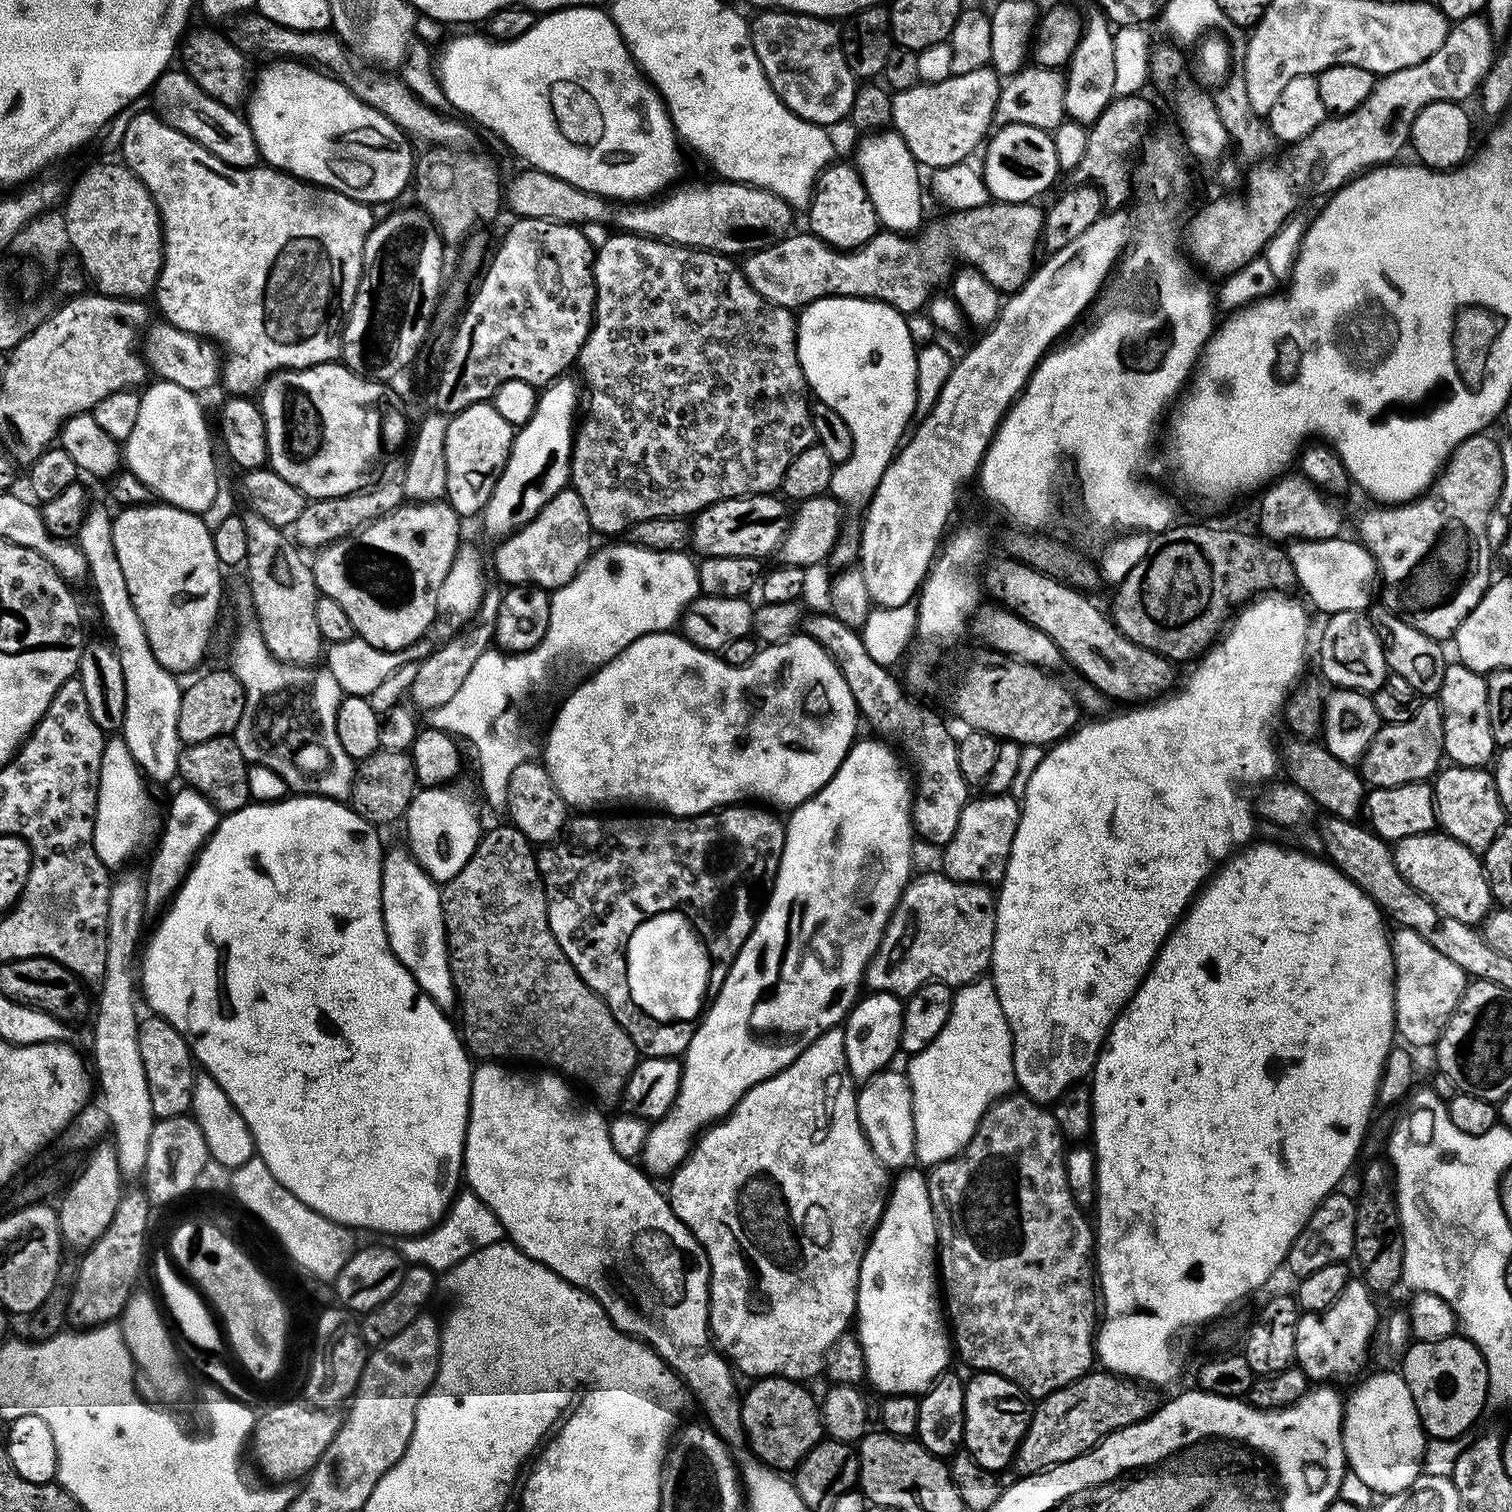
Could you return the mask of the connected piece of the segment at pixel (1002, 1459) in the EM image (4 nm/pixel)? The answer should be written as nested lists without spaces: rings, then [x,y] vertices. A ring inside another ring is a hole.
[[[976,1372],[964,1385],[963,1447],[986,1470],[1000,1474],[1003,1468],[1017,1459],[1020,1443],[1023,1442],[1034,1409],[1033,1401],[1014,1382],[993,1372]]]

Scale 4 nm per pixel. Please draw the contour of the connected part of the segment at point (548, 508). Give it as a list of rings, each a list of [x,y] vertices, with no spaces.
[[[565,490],[550,498],[546,506],[528,524],[503,537],[496,548],[496,572],[509,585],[536,584],[555,590],[570,583],[584,567],[590,553],[594,533],[586,518],[586,506],[580,504],[578,494]]]

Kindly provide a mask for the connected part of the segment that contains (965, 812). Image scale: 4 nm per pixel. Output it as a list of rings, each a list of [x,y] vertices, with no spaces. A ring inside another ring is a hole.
[[[992,794],[989,800],[973,799],[961,810],[957,829],[948,844],[943,845],[943,875],[963,884],[999,885],[1004,878],[1004,867],[1008,864],[1008,855],[1018,830],[1021,805],[1011,800],[1008,794]]]

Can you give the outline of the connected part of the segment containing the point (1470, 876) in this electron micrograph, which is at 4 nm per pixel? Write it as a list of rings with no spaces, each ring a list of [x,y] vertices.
[[[1440,830],[1407,836],[1395,841],[1392,857],[1398,866],[1398,874],[1402,874],[1402,878],[1406,878],[1410,886],[1414,886],[1414,890],[1421,892],[1438,911],[1450,914],[1450,918],[1458,918],[1458,922],[1476,926],[1488,917],[1489,912],[1493,911],[1492,891],[1488,885],[1488,878],[1484,875],[1481,857],[1473,849],[1467,848],[1465,844],[1454,839],[1453,836]]]

